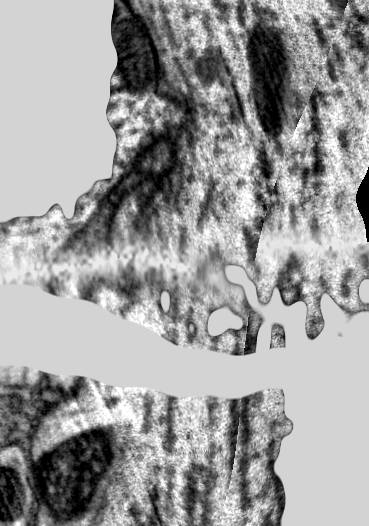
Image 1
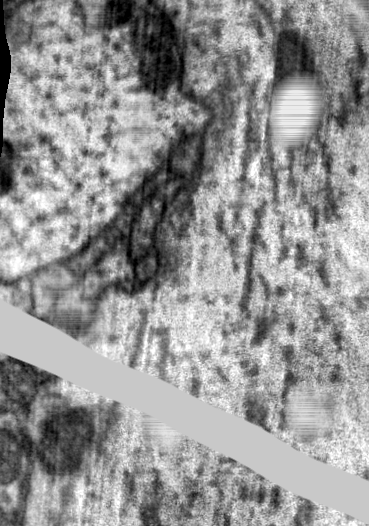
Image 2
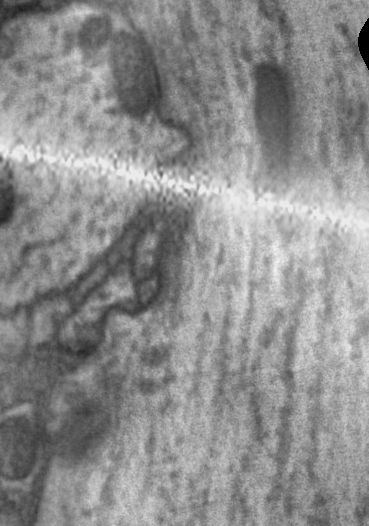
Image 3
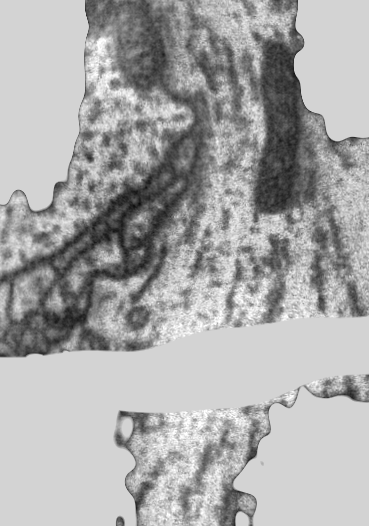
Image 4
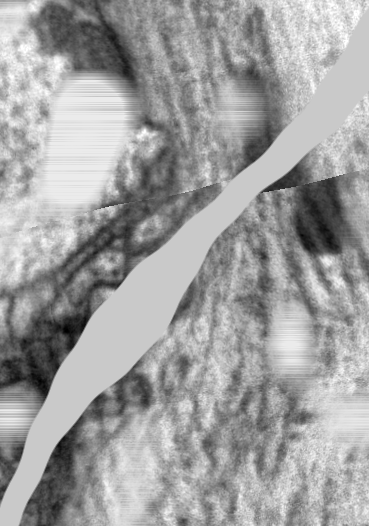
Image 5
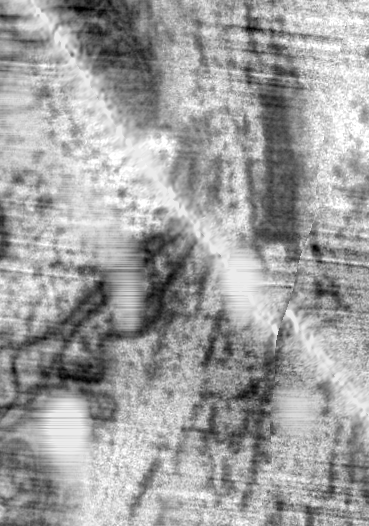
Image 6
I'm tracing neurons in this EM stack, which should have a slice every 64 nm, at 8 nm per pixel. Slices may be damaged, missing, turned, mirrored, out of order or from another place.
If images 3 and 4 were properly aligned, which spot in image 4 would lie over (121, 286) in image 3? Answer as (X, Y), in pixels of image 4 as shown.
(107, 254)

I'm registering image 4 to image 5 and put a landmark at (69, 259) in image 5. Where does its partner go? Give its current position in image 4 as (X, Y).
(67, 247)

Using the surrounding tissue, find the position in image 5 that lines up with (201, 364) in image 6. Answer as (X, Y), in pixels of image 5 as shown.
(234, 347)

